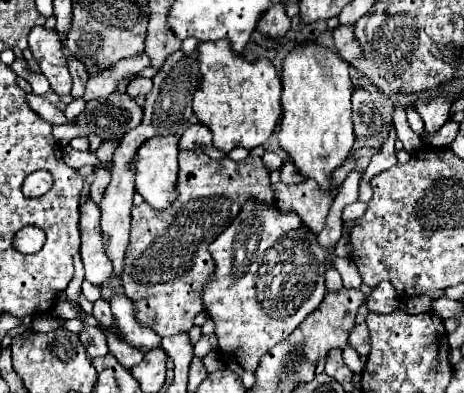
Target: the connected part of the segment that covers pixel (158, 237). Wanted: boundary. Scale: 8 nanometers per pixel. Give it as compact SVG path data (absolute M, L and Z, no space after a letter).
M182 150L180 152L180 172L178 172L178 196L168 210L152 210L146 202L140 206L132 206L132 228L130 242L124 256L122 270L122 286L124 294L136 304L136 318L150 326L160 336L172 336L178 332L188 332L194 326L194 318L204 310L202 294L208 278L216 272L214 258L208 252L208 246L226 230L228 224L238 216L242 202L248 196L256 196L260 200L270 202L274 192L270 188L270 170L264 166L262 158L248 156L242 162L232 162L230 158L212 160L202 150Z

